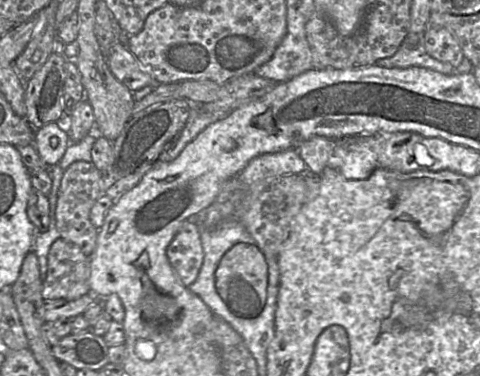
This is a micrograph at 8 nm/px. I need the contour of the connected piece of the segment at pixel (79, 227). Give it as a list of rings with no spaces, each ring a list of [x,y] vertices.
[[[77,161],[64,170],[56,204],[56,228],[60,238],[78,246],[91,258],[97,246],[98,229],[89,219],[92,206],[102,194],[102,173],[92,162]]]

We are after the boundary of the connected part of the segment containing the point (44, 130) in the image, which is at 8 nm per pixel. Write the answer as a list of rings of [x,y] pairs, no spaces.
[[[63,118],[35,129],[33,146],[44,164],[50,169],[60,162],[70,143]]]

